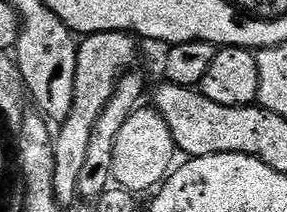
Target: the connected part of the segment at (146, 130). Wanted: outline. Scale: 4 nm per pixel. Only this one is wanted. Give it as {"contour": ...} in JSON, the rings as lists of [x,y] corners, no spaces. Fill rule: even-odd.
{"contour":[[[140,106],[129,118],[125,118],[125,126],[121,126],[115,139],[111,179],[118,187],[130,192],[150,193],[167,179],[176,163],[175,156],[177,157],[177,149],[173,134],[169,130],[169,122],[165,122],[165,118],[161,118],[161,114],[155,111],[154,107]]]}

